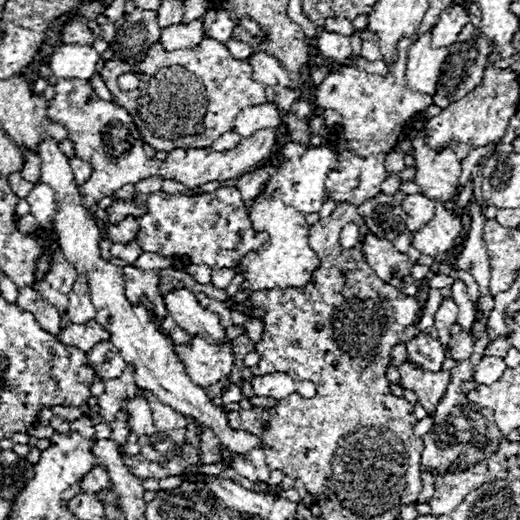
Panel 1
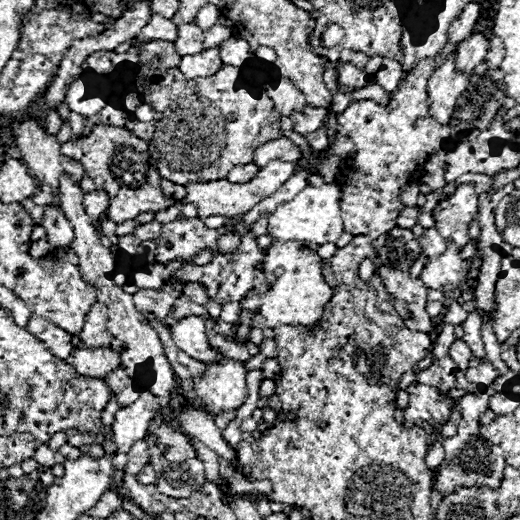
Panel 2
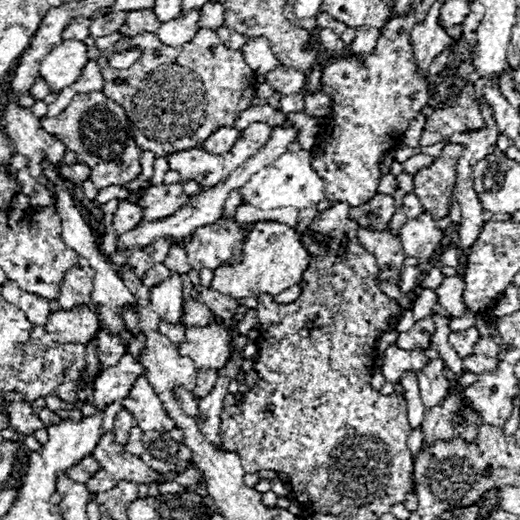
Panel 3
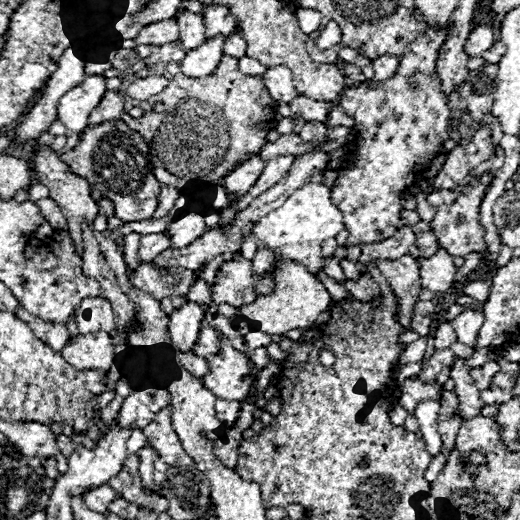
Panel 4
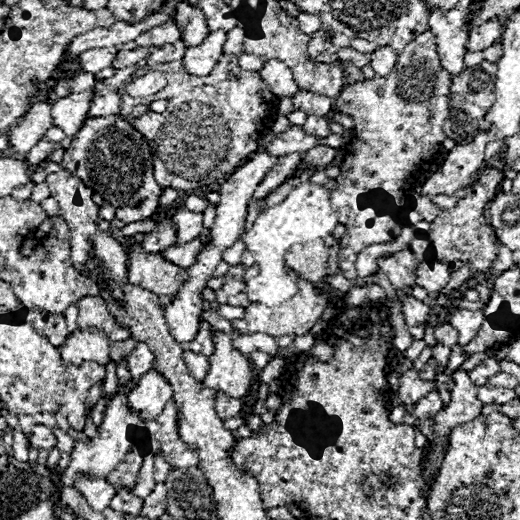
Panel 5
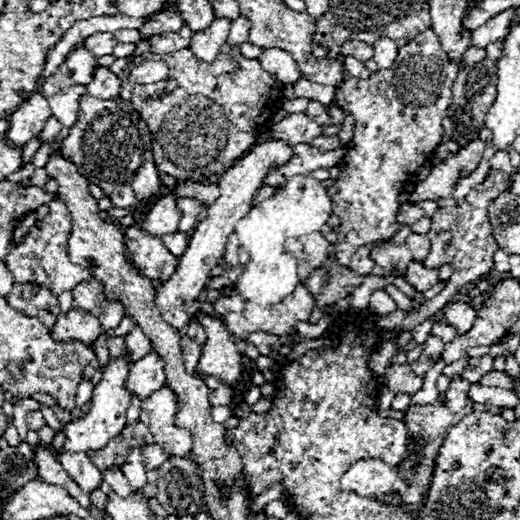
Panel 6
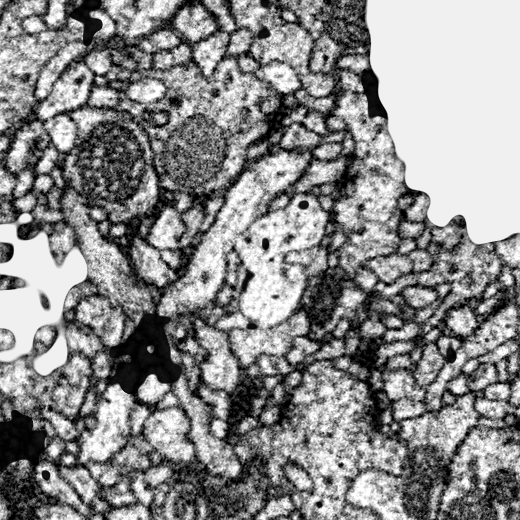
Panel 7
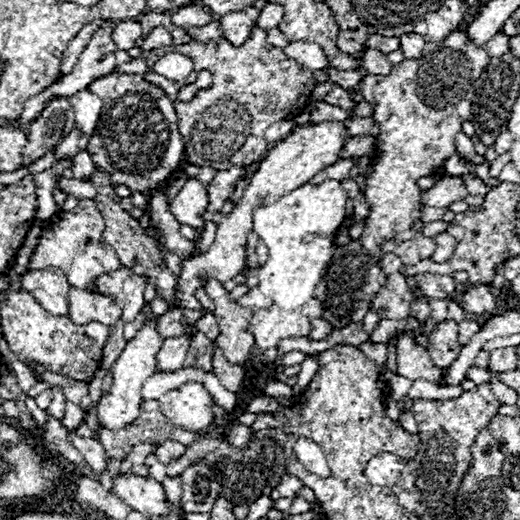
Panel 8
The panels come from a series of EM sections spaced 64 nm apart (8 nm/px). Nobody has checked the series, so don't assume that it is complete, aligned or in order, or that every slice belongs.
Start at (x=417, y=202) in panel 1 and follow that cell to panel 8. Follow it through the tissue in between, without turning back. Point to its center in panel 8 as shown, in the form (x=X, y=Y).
(x=445, y=244)

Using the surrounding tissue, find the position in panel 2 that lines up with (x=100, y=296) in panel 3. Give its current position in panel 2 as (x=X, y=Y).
(x=120, y=328)

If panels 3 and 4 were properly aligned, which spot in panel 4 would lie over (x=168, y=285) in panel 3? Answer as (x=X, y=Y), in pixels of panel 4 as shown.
(x=188, y=318)

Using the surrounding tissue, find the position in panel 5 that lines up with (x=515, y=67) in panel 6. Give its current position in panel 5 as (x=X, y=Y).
(x=513, y=67)

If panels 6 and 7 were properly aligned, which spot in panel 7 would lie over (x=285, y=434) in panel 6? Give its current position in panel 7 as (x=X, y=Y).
(x=290, y=449)

